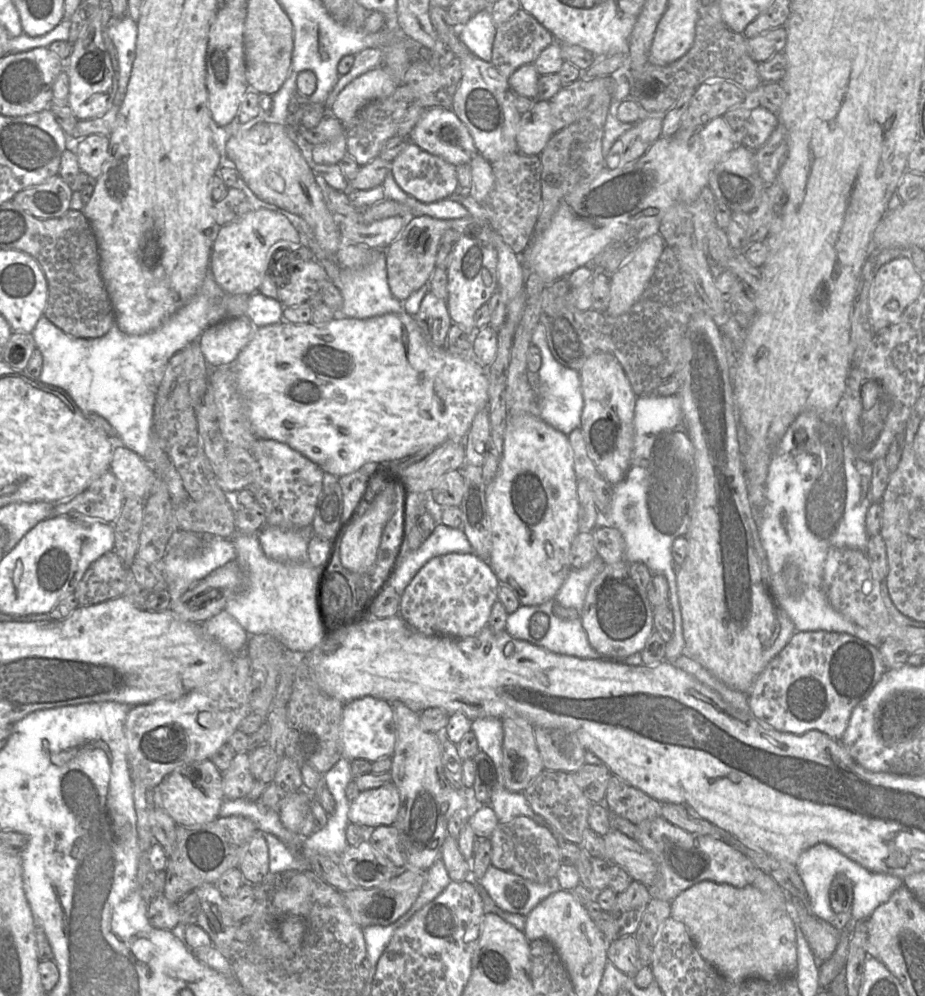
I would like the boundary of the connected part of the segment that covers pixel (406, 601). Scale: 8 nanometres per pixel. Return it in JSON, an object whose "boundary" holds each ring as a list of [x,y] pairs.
{"boundary":[[[448,553],[431,558],[413,577],[400,598],[399,615],[426,636],[466,638],[488,625],[500,582],[488,561],[474,553]]]}

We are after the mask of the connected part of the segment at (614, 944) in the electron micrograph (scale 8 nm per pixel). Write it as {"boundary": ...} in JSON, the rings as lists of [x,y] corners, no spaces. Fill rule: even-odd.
{"boundary":[[[634,935],[624,936],[609,942],[607,958],[618,970],[628,976],[634,977],[642,967],[638,955],[638,944]]]}

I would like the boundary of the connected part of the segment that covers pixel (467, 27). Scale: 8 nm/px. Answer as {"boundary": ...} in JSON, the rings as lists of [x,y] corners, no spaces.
{"boundary":[[[490,9],[482,10],[458,28],[459,39],[478,58],[491,62],[493,42],[496,34]]]}

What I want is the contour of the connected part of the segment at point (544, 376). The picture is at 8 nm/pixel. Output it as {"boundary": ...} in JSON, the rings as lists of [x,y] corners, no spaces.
{"boundary":[[[540,322],[535,327],[531,343],[540,350],[541,354],[542,364],[537,379],[542,386],[547,388],[546,394],[538,400],[538,415],[548,425],[565,435],[569,435],[574,429],[581,426],[584,400],[579,373],[564,367],[555,360],[547,344],[545,327]]]}

